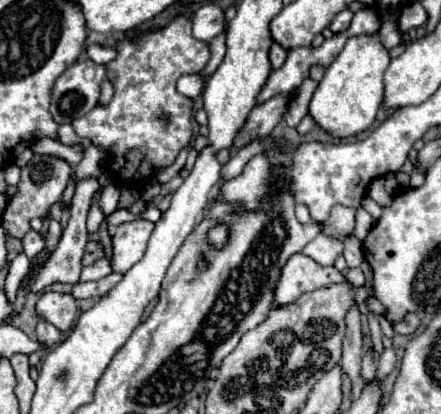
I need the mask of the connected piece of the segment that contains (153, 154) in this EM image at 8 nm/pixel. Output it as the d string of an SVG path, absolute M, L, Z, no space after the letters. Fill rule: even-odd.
M177 16L165 28L143 34L139 42L123 38L117 44L117 58L107 64L107 78L115 86L113 100L105 106L95 106L71 126L79 136L109 150L107 166L119 184L147 184L159 168L175 162L181 148L189 146L193 136L191 100L175 90L175 82L181 74L203 70L207 60L209 46L191 36L191 20L187 16Z

